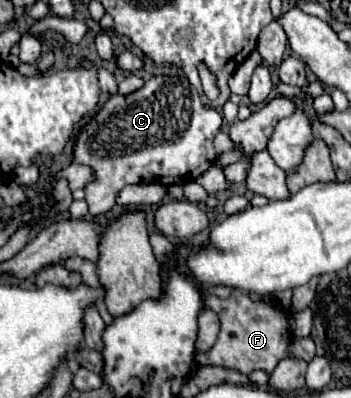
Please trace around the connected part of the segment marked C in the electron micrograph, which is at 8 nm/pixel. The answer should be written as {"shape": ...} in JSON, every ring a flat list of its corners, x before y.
{"shape":[[153,75,141,89,121,95,113,93,105,105,81,127,73,145,73,163,81,163,93,169,93,181,85,185,85,201,93,217,107,213,115,205,117,193,129,183,161,183,181,185,195,181,205,169,209,169,217,157,213,139,221,129,221,115,201,103,195,87,189,87,183,75]]}

